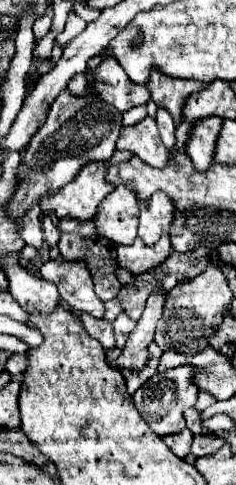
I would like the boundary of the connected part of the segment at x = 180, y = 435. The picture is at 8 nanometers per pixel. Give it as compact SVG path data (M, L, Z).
M182 429L178 433L172 433L172 435L166 435L164 437L164 443L168 445L168 449L178 455L178 457L186 457L190 453L190 443L192 443L194 435L190 429Z

